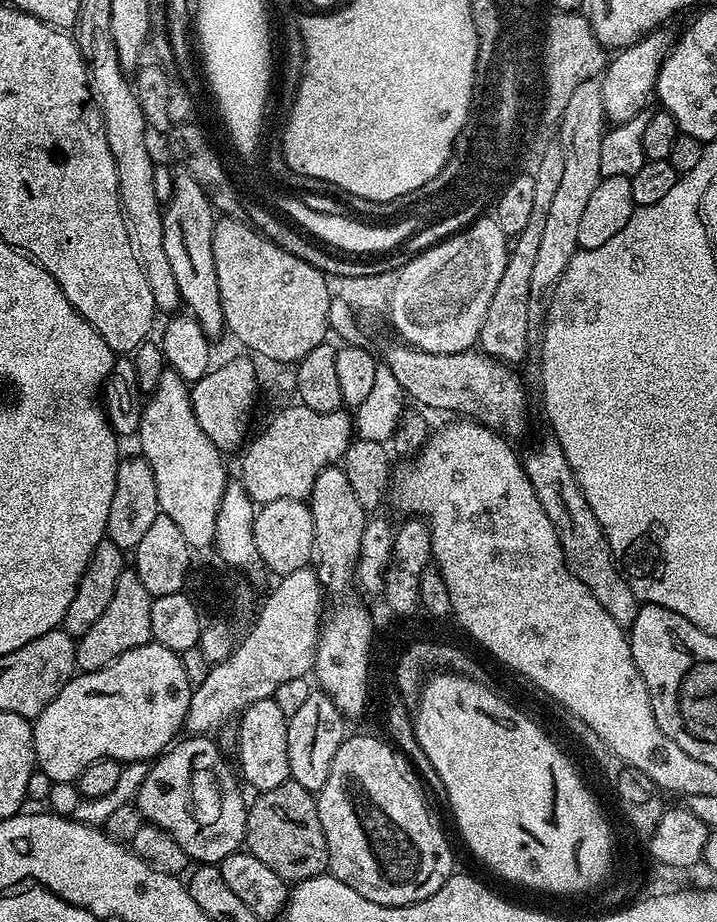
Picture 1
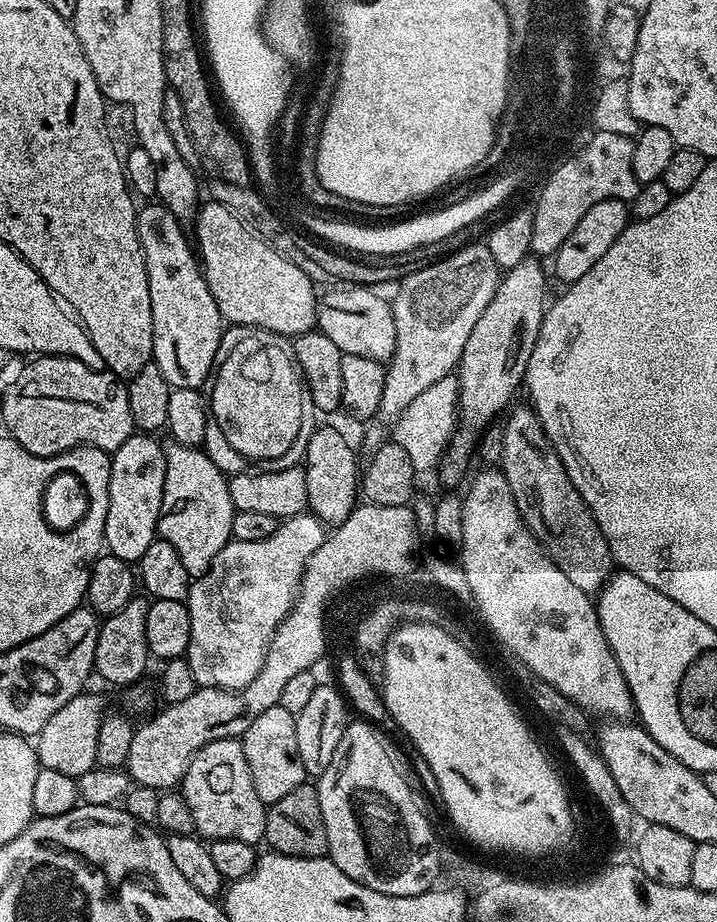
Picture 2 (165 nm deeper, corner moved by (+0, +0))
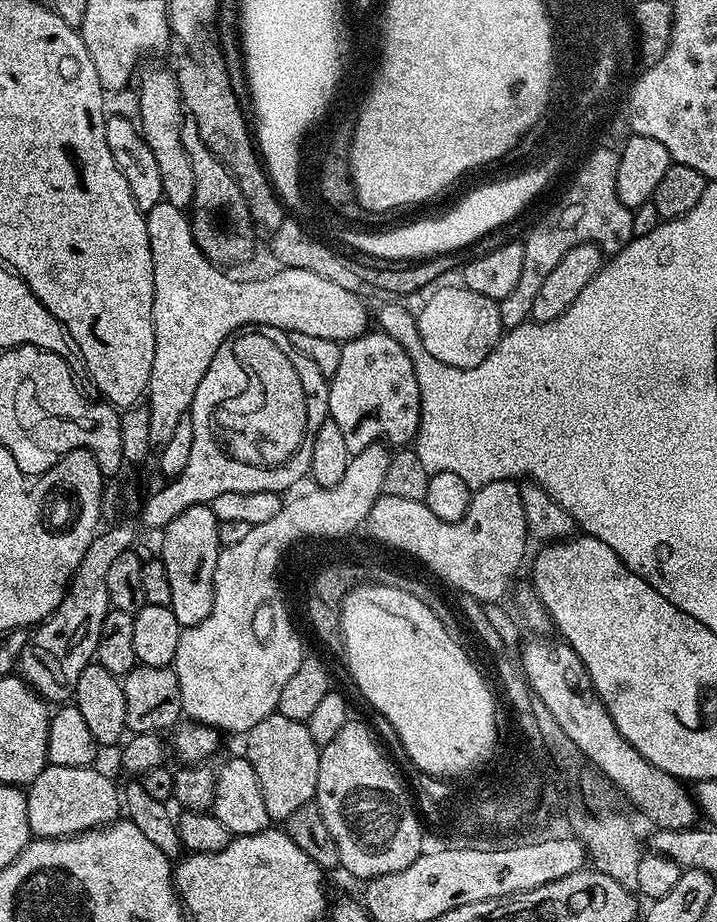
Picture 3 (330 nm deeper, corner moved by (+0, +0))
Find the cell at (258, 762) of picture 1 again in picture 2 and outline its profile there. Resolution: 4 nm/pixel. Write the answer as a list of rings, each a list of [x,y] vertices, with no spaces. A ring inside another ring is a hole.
[[[280,703],[270,706],[270,710],[262,710],[262,714],[258,714],[254,722],[250,722],[242,737],[242,743],[246,766],[250,766],[250,778],[254,778],[254,791],[265,806],[278,802],[278,798],[286,798],[290,790],[298,790],[298,786],[306,783],[302,758],[298,754],[296,717]]]

